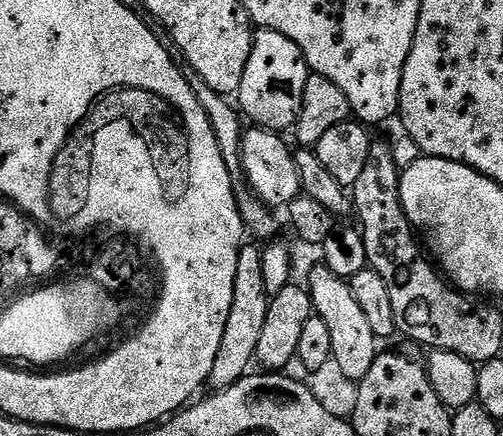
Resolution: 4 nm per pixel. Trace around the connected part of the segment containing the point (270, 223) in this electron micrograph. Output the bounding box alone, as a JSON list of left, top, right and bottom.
[167,43,280,242]

